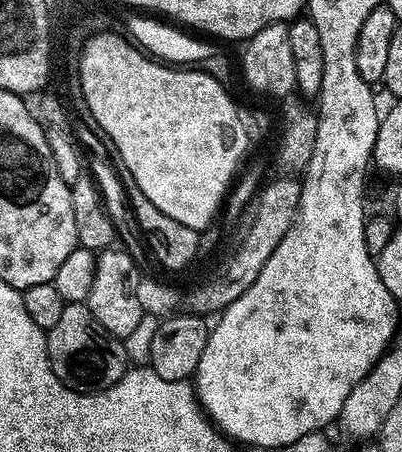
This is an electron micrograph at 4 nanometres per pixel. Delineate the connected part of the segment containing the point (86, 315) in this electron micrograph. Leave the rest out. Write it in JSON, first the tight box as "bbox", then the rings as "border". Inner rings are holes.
{"bbox":[45,303,131,393],"border":[[[85,303],[65,304],[63,315],[56,321],[55,327],[47,330],[45,342],[49,352],[51,371],[55,371],[55,375],[63,384],[80,393],[101,393],[105,389],[110,389],[112,385],[119,383],[119,379],[125,377],[131,365],[124,340],[108,333],[99,323],[99,319],[95,319],[95,315],[91,315],[88,304]]]}

